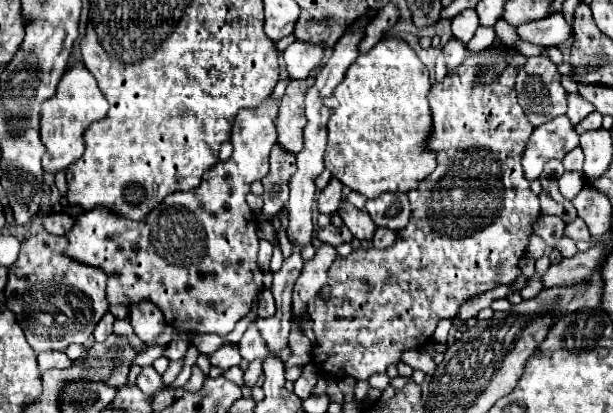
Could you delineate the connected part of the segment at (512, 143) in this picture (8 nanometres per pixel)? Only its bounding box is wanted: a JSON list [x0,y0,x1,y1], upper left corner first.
[310,53,540,380]

